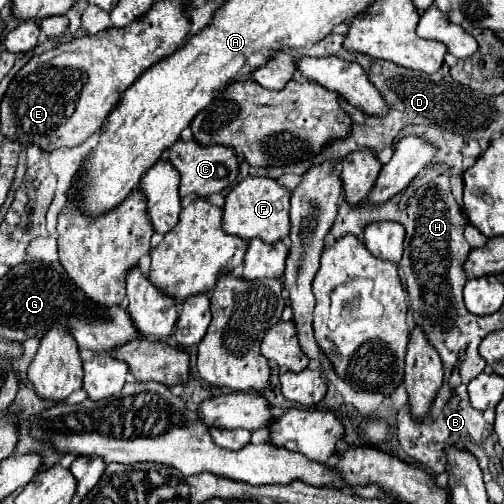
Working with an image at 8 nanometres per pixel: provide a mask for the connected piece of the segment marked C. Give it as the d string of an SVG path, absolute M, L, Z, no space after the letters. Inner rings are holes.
M177 141L173 147L169 147L165 159L181 175L181 185L179 185L181 197L187 197L191 193L195 193L197 197L209 197L213 193L221 193L223 189L231 187L239 175L239 161L235 151L223 145L201 147L197 145L197 141Z

